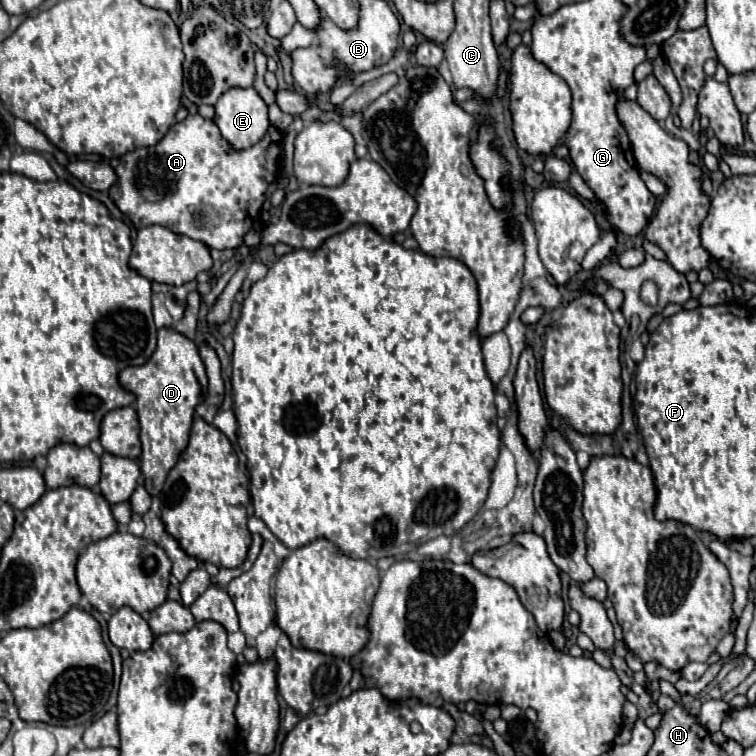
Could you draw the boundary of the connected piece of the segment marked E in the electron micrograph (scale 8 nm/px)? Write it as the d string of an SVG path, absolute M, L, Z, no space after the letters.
M255 87L227 89L215 103L213 121L233 149L245 149L259 143L271 125L267 105Z

